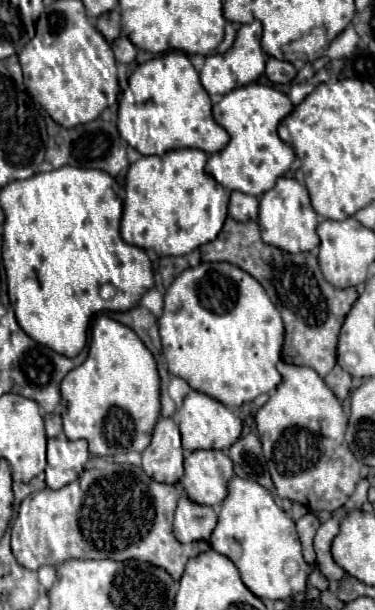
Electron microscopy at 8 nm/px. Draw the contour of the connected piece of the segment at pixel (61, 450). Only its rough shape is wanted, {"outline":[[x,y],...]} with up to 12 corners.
{"outline":[[48,439],[46,485],[60,489],[78,479],[88,443]]}

